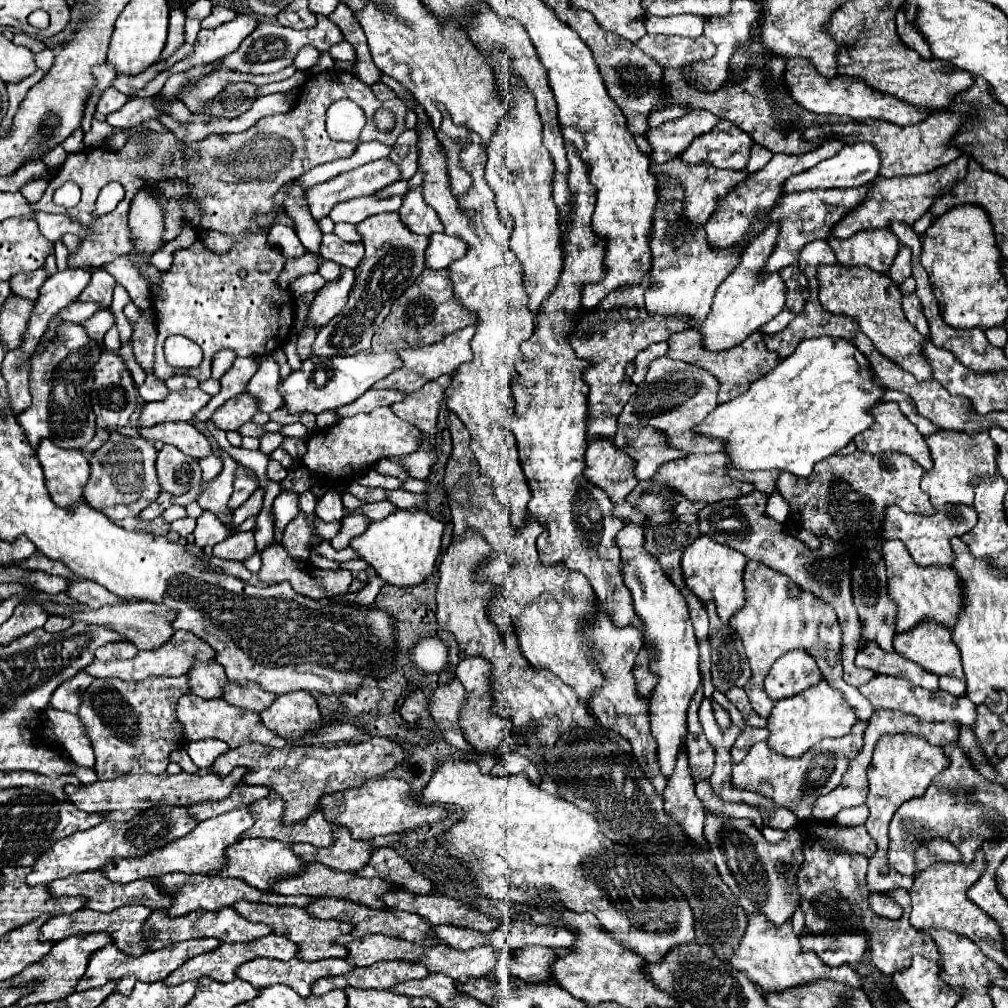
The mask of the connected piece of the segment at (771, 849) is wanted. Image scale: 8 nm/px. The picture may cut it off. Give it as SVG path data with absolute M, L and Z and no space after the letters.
M706 811L704 837L708 841L708 847L714 855L724 883L730 887L730 891L748 915L752 911L762 911L776 925L784 923L788 917L794 915L798 907L796 873L800 871L800 865L792 861L792 849L802 847L800 829L788 829L786 839L782 843L770 845L750 819L718 817Z

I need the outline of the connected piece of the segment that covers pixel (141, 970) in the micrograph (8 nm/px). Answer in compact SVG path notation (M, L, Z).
M216 937L188 939L188 941L182 941L182 943L174 943L174 945L170 945L170 947L158 949L158 951L146 951L144 955L138 955L138 957L132 957L132 955L120 951L116 945L106 945L104 949L100 949L100 953L94 953L92 961L88 963L86 975L80 979L80 985L76 987L76 991L86 991L86 989L92 989L92 987L100 987L100 985L104 985L106 981L114 979L114 981L118 981L116 991L128 995L128 993L132 993L134 983L138 983L138 981L152 983L152 981L166 979L174 969L178 969L182 963L186 963L186 961L192 959L194 955L208 953L208 951L216 949L218 945L222 945L222 941L216 939Z

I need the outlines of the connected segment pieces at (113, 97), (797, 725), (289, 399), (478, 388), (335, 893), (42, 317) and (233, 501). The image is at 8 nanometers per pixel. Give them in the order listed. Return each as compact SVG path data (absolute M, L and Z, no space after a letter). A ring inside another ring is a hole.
M106 89L104 93L102 93L102 97L100 97L100 101L98 101L98 107L96 107L96 111L100 111L100 113L104 113L104 115L108 115L108 113L114 113L114 111L118 111L118 109L122 109L122 105L128 101L128 97L124 95L124 93L120 93L118 89Z
M822 677L820 683L816 683L814 687L790 699L778 701L774 705L768 717L768 729L770 729L768 747L786 757L800 757L802 753L806 753L810 747L814 747L826 737L846 735L856 721L858 721L856 711L848 705L848 701L844 701L844 695L832 689L828 681Z
M388 349L382 353L376 351L356 353L350 357L308 357L302 363L302 369L292 371L280 383L280 393L290 413L304 413L304 411L322 413L356 401L374 383L386 379L390 373L394 373L400 367L402 367L402 359L398 357L396 349Z
M444 117L442 129L450 137L456 137L464 143L464 153L460 159L464 163L464 169L466 167L470 169L470 175L474 181L472 181L470 191L462 199L456 199L450 193L444 149L438 143L432 127L426 125L422 131L422 137L418 139L418 151L420 151L418 163L426 173L422 181L424 199L444 223L444 233L458 235L470 245L468 253L462 259L452 261L448 271L450 271L450 279L452 279L452 285L460 303L468 311L478 315L478 327L472 337L474 359L468 365L462 365L460 371L456 371L456 375L452 375L452 383L446 389L446 401L448 401L448 409L458 415L458 419L468 427L472 435L470 449L476 457L480 475L486 475L492 479L494 495L500 501L500 505L508 509L510 523L516 529L522 529L526 521L526 511L528 511L526 505L532 497L532 491L524 477L524 471L520 469L520 461L516 453L516 437L510 429L510 421L516 419L514 393L512 393L512 387L518 379L516 363L524 361L520 345L532 337L534 321L532 321L532 315L528 313L528 305L526 305L528 297L524 297L524 289L522 289L520 261L510 249L512 231L502 223L500 211L496 205L496 195L492 193L492 189L488 187L484 179L484 161L486 161L484 145L480 137L476 137L476 133L468 133L464 127L452 125L450 117ZM460 207L476 209L476 215L470 219L466 213L460 211Z
M310 863L308 865L308 873L304 873L304 877L292 877L292 881L280 881L280 885L276 885L276 889L272 889L274 893L280 895L318 895L318 897L344 897L362 905L368 905L372 909L386 909L384 901L380 899L384 893L392 891L392 885L388 881L380 881L380 879L366 879L360 877L358 873L350 873L350 871L338 871L338 869L330 869L322 863Z
M64 269L48 277L44 289L40 289L40 297L36 301L36 309L28 325L28 337L22 341L22 345L32 345L32 341L36 341L40 333L44 333L48 317L52 317L76 299L76 295L80 295L90 283L90 275L92 273L88 269Z
M238 465L238 471L236 471L236 485L234 485L234 493L232 493L230 501L228 501L228 509L234 513L240 505L244 505L244 503L250 499L250 495L252 495L256 489L258 489L256 477L246 475L244 467Z

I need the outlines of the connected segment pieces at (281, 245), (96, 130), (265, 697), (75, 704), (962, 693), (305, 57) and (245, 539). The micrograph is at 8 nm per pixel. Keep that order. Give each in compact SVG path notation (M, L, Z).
M274 223L268 231L268 243L272 247L276 247L282 255L286 257L300 257L306 253L304 245L300 243L296 231L290 227L290 225L284 225L284 223Z
M92 121L92 129L88 133L84 133L84 145L88 149L94 149L94 147L104 147L106 139L110 139L114 135L114 127L108 125L106 121Z
M226 681L222 697L230 705L236 705L236 707L242 707L242 709L248 709L248 711L266 709L276 699L274 693L268 693L268 691L260 689L260 685L256 685L252 681L246 683L246 685L238 685L234 681Z
M78 673L72 679L64 681L52 695L50 705L54 709L60 711L68 711L68 713L76 713L76 709L80 707L80 693L84 693L84 689L92 683L92 677L88 677L86 673Z
M940 677L940 689L954 697L966 697L966 683L956 677Z
M304 45L304 47L298 51L296 59L294 59L294 67L300 69L300 71L308 71L308 69L318 61L318 55L320 55L318 49L314 49L312 45Z
M254 531L234 533L213 547L213 556L243 562L256 552Z

